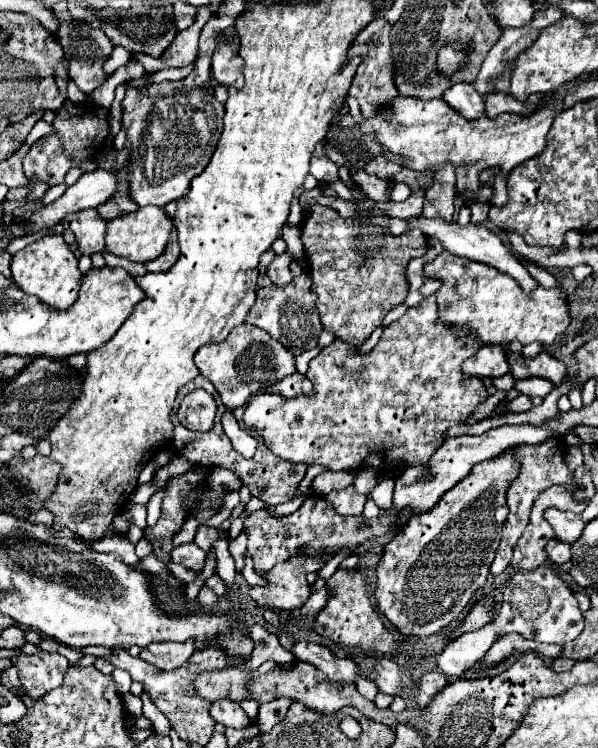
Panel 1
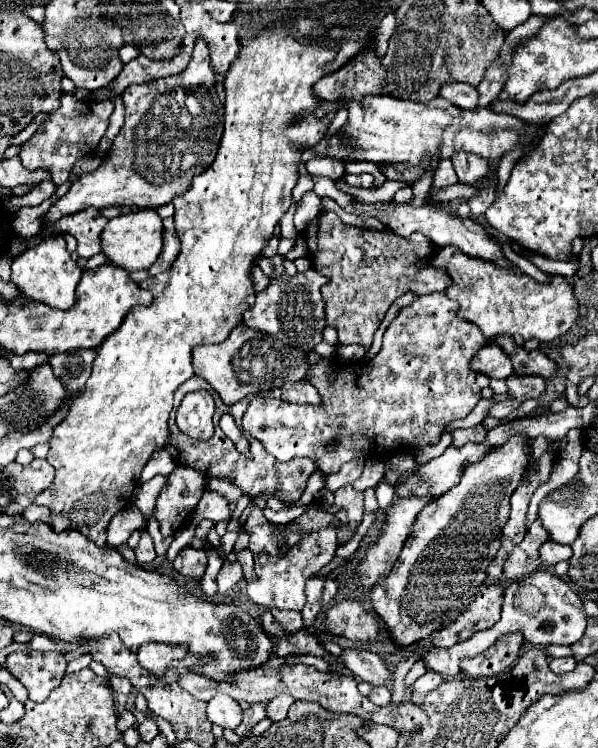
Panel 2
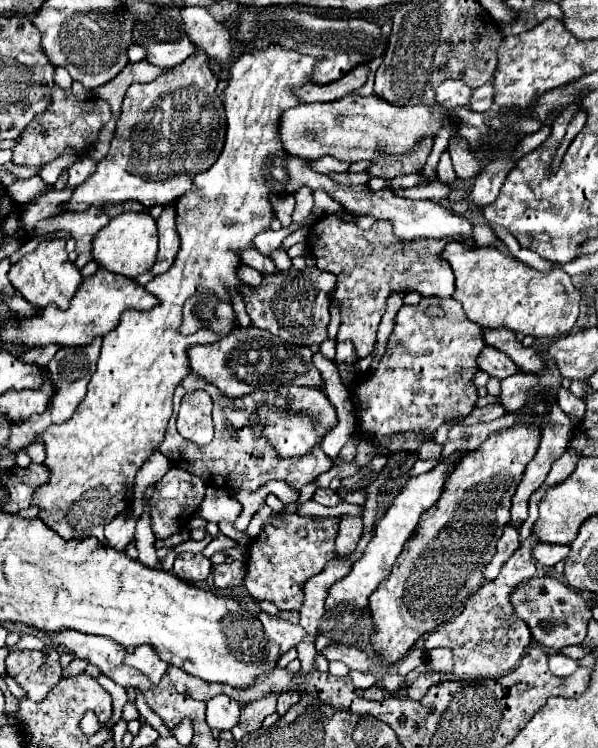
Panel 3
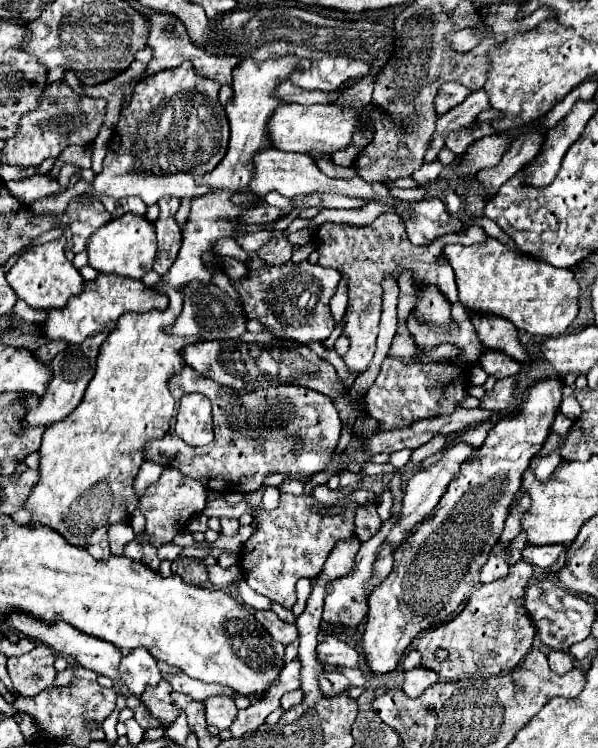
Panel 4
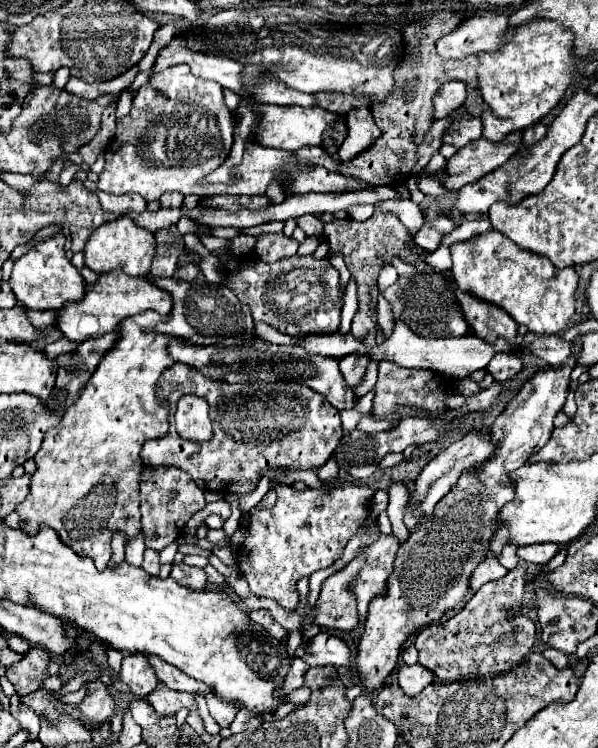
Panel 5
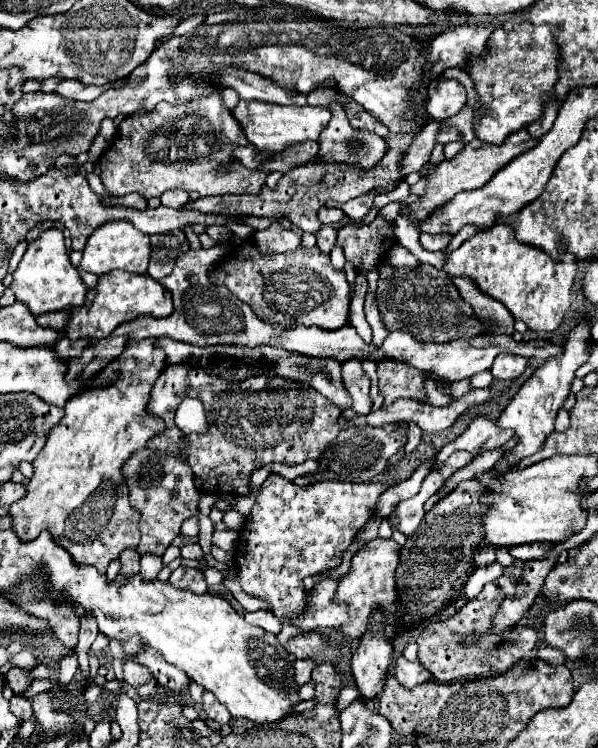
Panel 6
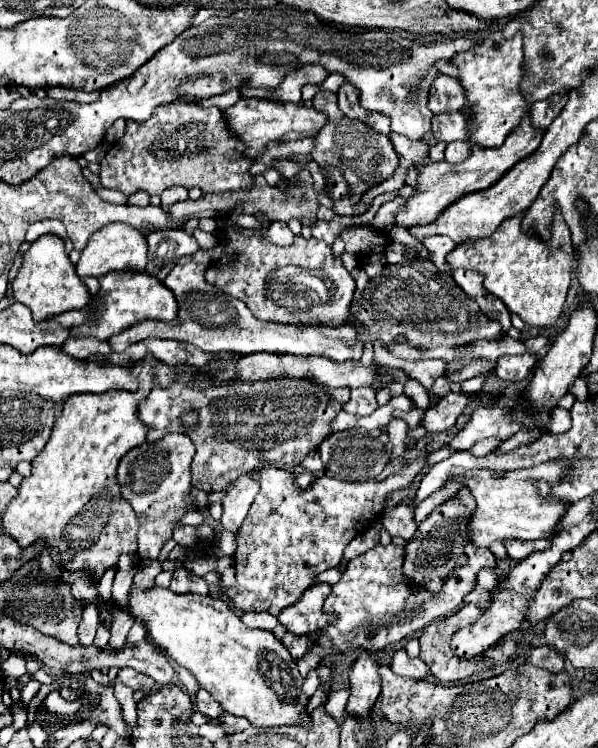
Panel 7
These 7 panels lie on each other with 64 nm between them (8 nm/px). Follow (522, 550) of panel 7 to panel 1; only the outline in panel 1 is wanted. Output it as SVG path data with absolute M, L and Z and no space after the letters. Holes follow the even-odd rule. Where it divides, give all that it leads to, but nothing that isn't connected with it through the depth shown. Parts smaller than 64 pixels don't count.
M550 540L546 544L546 556L548 556L550 562L554 562L554 564L560 566L560 564L564 564L564 562L570 560L570 544L560 542L560 540Z

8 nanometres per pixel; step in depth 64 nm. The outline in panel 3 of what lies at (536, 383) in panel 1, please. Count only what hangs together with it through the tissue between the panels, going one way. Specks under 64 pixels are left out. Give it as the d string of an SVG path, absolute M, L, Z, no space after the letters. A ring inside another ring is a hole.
M516 372L514 376L502 380L500 394L496 398L498 404L502 404L508 412L522 408L526 404L528 392L534 388L536 380L538 378L534 374L522 374L522 372Z

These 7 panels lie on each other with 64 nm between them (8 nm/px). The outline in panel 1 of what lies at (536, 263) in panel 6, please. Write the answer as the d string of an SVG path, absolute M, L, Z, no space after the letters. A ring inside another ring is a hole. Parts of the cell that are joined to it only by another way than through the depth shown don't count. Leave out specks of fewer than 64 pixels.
M442 250L430 264L424 266L424 276L436 276L444 282L436 292L440 318L454 326L470 326L470 330L476 332L482 344L506 346L512 340L518 340L520 344L552 344L556 336L560 336L570 326L568 296L564 294L562 286L538 286L532 296L524 296L524 290L520 288L520 284L516 284L516 280L512 280L512 276L496 272L496 268L492 266L454 256L446 250ZM460 280L472 282L472 294L466 298L462 298L456 290L456 284Z

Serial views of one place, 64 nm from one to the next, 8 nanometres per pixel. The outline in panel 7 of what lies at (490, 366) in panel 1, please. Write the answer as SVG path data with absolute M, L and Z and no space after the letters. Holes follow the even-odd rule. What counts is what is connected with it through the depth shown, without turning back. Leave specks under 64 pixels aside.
M520 354L520 356L502 356L496 366L496 376L510 382L520 382L530 376L530 372L536 368L538 356L536 354Z

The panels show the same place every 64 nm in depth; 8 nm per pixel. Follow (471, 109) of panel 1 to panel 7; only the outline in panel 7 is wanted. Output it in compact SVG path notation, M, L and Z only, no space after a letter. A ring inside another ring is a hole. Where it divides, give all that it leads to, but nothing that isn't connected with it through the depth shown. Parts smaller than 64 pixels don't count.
M440 74L432 86L430 86L430 96L428 96L428 108L434 114L440 112L458 112L464 104L464 92L462 86L456 78Z

